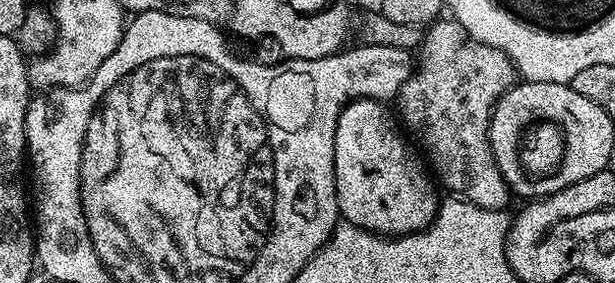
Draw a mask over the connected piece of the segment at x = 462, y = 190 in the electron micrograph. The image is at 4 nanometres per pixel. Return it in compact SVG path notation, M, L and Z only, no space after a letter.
M437 20L427 27L424 41L418 47L418 61L412 75L396 95L394 106L397 106L395 109L403 129L416 137L415 145L422 154L424 149L423 157L427 165L434 174L436 169L435 177L443 189L444 186L448 189L449 195L462 198L470 204L478 204L478 208L503 211L508 202L510 187L496 167L488 139L488 121L492 118L492 109L496 107L497 100L512 86L517 85L516 65L508 59L506 52L474 40L454 20L444 21Z

